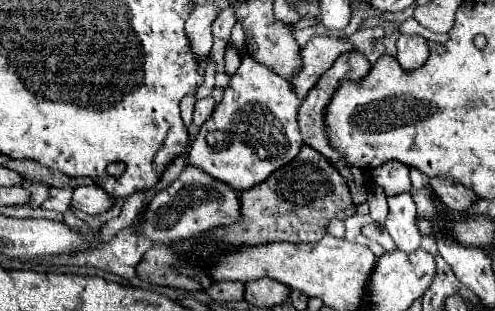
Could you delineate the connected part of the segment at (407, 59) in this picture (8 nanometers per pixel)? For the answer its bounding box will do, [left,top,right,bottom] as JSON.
[397,36,427,72]

